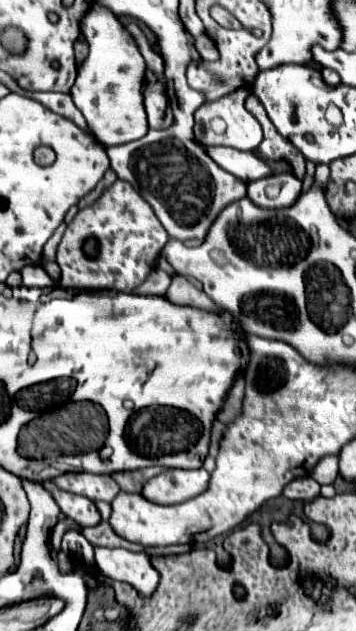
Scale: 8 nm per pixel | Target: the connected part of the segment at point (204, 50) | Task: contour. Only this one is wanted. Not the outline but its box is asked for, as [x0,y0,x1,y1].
[196,36,220,62]

